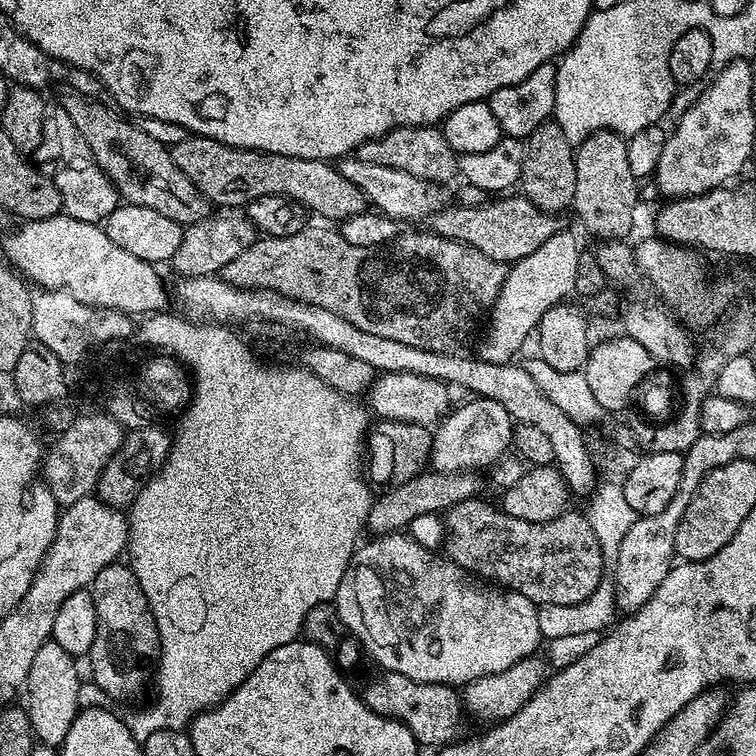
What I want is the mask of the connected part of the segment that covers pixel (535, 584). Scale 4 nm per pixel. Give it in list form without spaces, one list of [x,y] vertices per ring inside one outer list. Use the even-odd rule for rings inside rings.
[[[484,498],[458,502],[458,506],[449,508],[444,516],[446,529],[446,555],[460,568],[471,572],[473,577],[495,582],[499,587],[522,594],[538,606],[570,606],[590,598],[605,579],[606,559],[599,548],[587,517],[575,510],[563,512],[550,522],[526,522],[506,514],[495,503],[487,504]]]

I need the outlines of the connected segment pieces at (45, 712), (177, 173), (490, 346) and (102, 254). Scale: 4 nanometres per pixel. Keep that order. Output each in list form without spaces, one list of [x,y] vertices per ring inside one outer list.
[[[48,641],[38,648],[38,653],[30,666],[30,674],[24,687],[28,698],[26,711],[31,719],[33,735],[45,747],[63,745],[66,734],[80,709],[80,686],[82,677],[78,672],[75,657],[67,654],[62,646]]]
[[[65,91],[63,95],[58,100],[60,107],[70,114],[70,122],[74,122],[82,138],[86,138],[95,167],[108,175],[121,201],[146,206],[146,210],[158,210],[158,214],[182,226],[208,219],[210,201],[200,193],[198,186],[194,186],[194,182],[190,182],[190,178],[186,178],[186,174],[182,174],[182,170],[178,170],[169,145],[150,138],[146,130],[125,118],[115,107],[99,104],[77,92]]]
[[[557,230],[554,235],[526,258],[509,267],[502,290],[488,312],[488,324],[478,349],[481,360],[507,364],[525,344],[530,332],[539,327],[546,310],[565,301],[574,292],[578,260],[582,246],[572,230]]]
[[[61,214],[41,220],[25,220],[19,226],[21,228],[13,227],[4,240],[4,252],[8,255],[6,260],[25,281],[33,285],[36,283],[37,289],[65,292],[66,295],[72,296],[83,304],[118,310],[133,318],[144,318],[149,314],[165,311],[169,307],[164,280],[156,273],[159,272],[157,265],[147,264],[142,258],[134,258],[134,254],[122,250],[122,246],[114,246],[114,242],[110,242],[110,238],[100,224],[78,222],[74,218]]]

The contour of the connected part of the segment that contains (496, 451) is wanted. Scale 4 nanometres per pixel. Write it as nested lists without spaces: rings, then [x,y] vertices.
[[[483,398],[469,399],[469,404],[461,408],[453,407],[439,421],[432,437],[432,459],[431,467],[438,472],[471,472],[473,470],[484,470],[484,467],[495,465],[513,447],[514,444],[514,421],[511,414],[502,406],[502,402],[485,400]]]

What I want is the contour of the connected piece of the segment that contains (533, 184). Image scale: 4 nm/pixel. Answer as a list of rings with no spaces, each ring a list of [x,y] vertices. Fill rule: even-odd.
[[[555,119],[546,121],[534,134],[530,134],[524,141],[524,157],[522,158],[522,174],[518,185],[519,191],[538,210],[561,214],[572,208],[574,198],[574,182],[576,181],[576,154],[574,146],[562,134],[562,126],[558,126]]]

